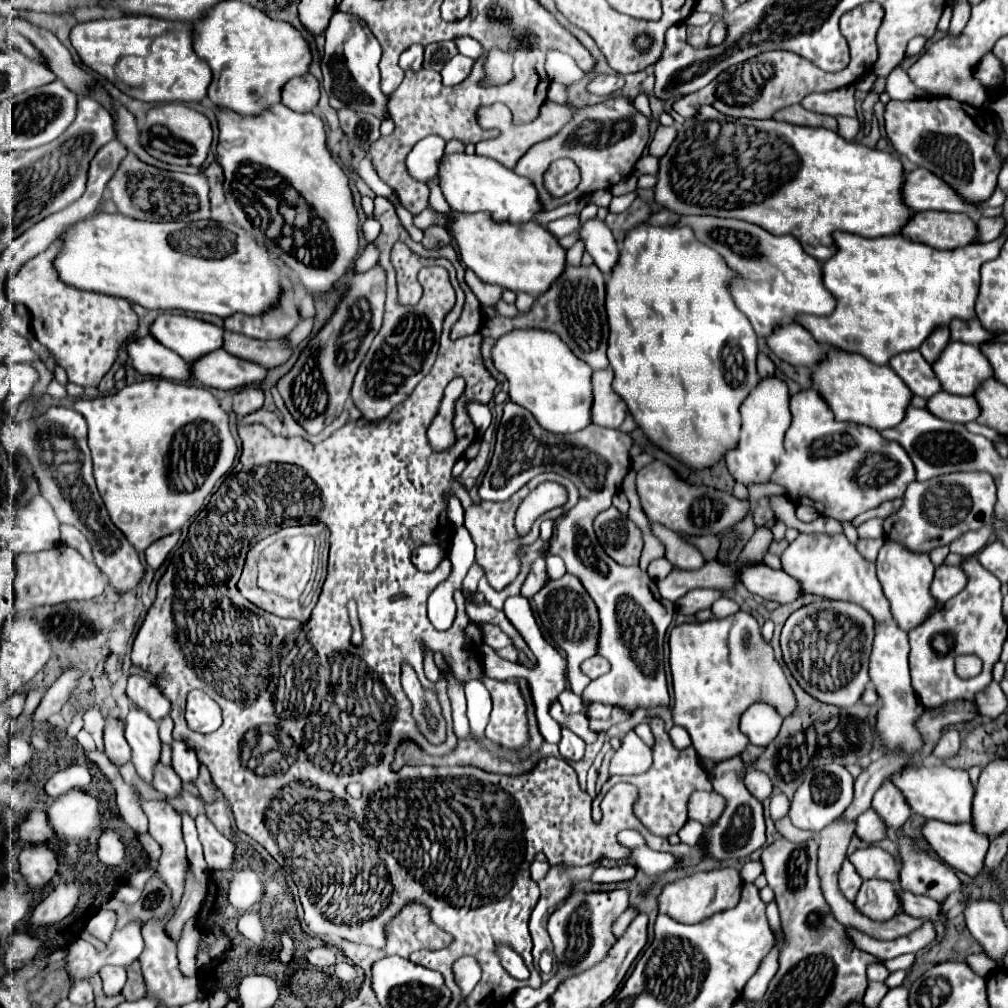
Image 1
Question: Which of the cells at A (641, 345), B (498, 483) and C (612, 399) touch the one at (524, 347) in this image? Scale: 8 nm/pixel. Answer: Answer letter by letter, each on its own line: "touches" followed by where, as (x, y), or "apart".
A: apart
B: touches (541, 425)
C: touches (591, 397)

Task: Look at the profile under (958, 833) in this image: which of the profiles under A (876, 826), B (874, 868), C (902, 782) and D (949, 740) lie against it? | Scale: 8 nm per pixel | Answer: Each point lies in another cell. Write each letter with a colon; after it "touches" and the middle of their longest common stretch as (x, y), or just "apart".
A: apart
B: apart
C: touches (948, 821)
D: apart

